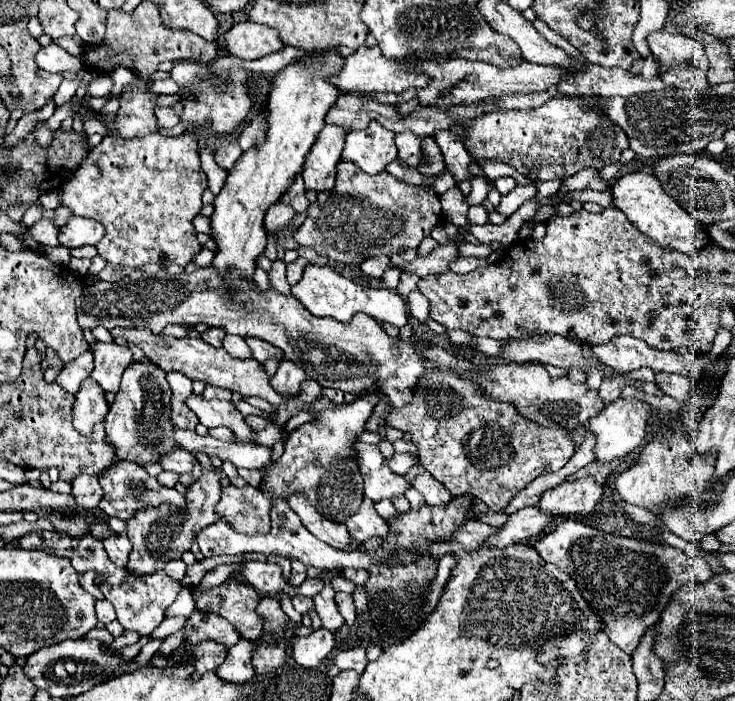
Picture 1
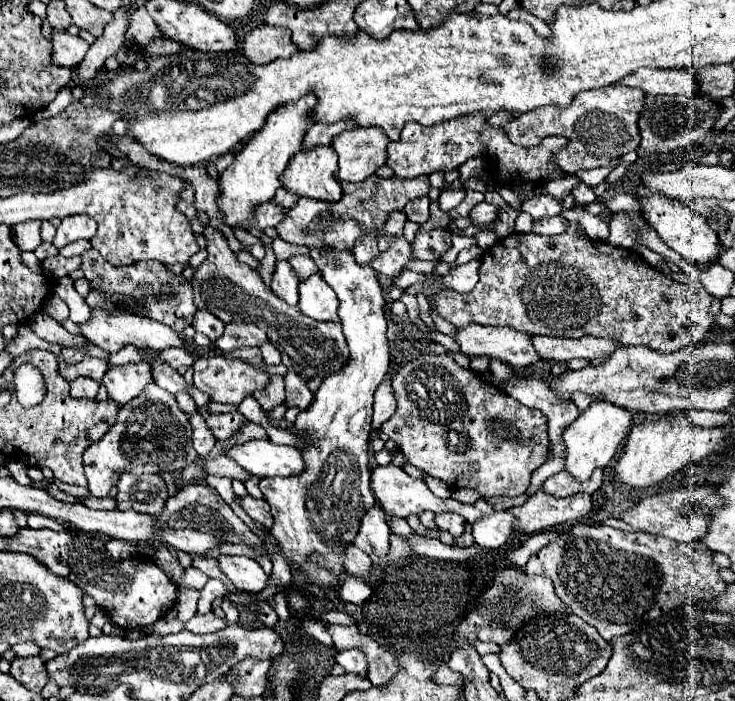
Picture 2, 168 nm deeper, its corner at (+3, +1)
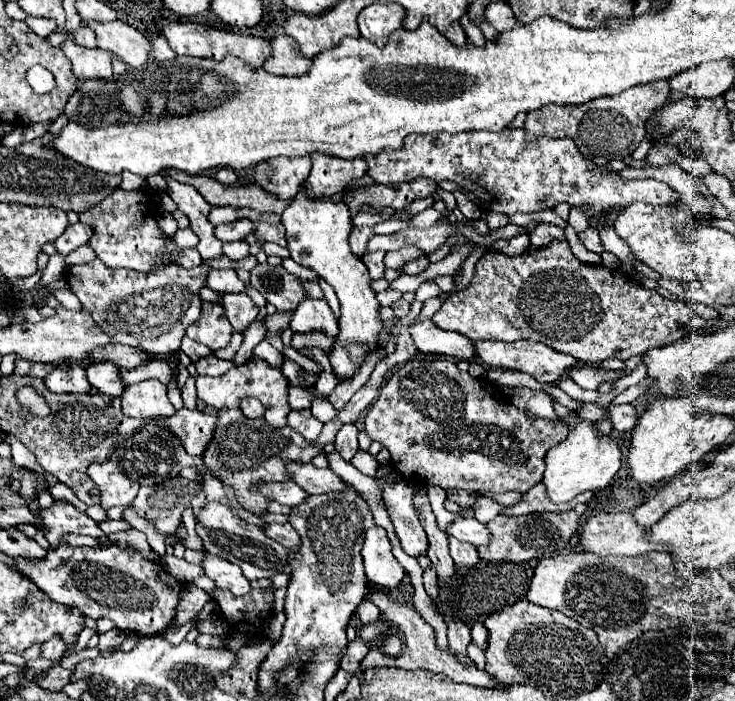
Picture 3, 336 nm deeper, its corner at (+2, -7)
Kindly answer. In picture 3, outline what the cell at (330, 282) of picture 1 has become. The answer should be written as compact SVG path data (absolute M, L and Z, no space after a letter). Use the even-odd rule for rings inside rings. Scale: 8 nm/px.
M303 299L291 319L291 331L295 333L309 333L309 331L321 331L329 337L335 337L339 333L339 325L335 319L335 313L331 311L327 299Z

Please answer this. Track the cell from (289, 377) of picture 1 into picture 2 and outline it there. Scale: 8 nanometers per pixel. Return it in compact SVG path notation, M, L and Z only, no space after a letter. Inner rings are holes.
M272 375L268 387L264 387L264 389L260 389L260 391L254 391L252 397L260 403L260 407L262 407L264 411L270 411L272 407L282 405L282 403L284 403L284 377Z

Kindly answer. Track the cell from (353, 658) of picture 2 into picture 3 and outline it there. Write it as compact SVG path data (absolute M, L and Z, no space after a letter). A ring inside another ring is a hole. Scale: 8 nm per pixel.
M355 639L355 641L351 641L349 645L347 645L347 651L343 653L343 657L341 657L341 661L339 661L339 667L343 669L343 671L347 671L347 673L351 673L351 675L359 675L361 673L361 661L363 661L363 657L367 655L367 651L369 651L369 647L361 641L361 639Z

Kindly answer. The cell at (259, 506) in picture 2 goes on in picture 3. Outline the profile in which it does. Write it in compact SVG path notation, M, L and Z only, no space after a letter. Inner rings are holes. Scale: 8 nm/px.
M269 523L263 527L265 535L275 539L277 543L281 543L287 549L295 549L299 545L299 535L295 533L295 529L289 523Z

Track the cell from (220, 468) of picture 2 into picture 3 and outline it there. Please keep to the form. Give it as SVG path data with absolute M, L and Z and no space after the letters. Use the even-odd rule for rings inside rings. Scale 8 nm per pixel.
M277 481L273 485L261 485L261 493L265 493L265 497L269 497L271 501L277 501L289 507L297 507L299 503L305 501L305 497L309 497L291 481L283 481L283 483Z

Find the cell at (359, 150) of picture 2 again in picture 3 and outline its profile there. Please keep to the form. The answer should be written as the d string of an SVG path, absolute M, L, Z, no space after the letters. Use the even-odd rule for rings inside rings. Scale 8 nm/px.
M313 153L311 159L313 159L313 167L303 187L313 197L337 195L345 191L355 179L361 179L367 173L365 157L339 159L339 157L325 157L321 153Z

